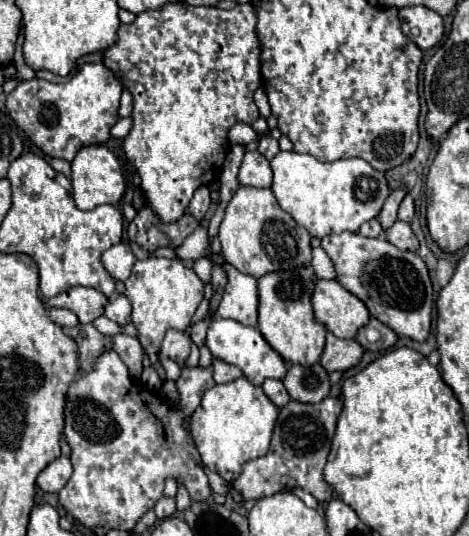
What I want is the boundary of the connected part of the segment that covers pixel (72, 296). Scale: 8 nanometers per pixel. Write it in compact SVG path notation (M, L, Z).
M70 287L68 291L62 291L60 295L48 299L46 305L66 307L74 311L82 323L92 323L104 313L104 303L108 303L108 297L94 287Z

